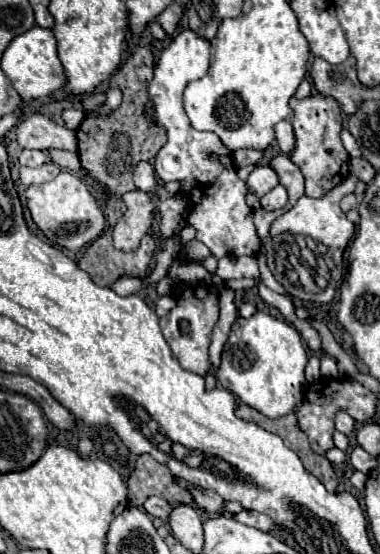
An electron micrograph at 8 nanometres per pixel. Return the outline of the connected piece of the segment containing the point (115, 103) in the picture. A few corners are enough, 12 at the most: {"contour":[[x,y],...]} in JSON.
{"contour":[[121,90],[107,92],[107,102],[101,112],[109,114],[121,104]]}

